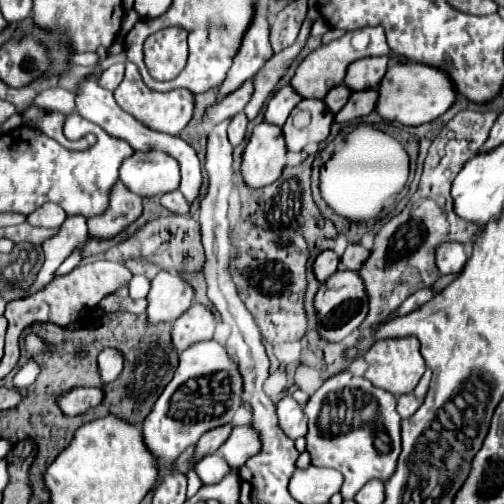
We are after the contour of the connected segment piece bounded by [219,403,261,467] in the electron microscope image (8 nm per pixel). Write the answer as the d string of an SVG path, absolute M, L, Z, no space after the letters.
M247 403L235 412L235 427L233 433L229 435L229 439L219 447L219 455L225 457L225 461L231 467L239 467L243 465L249 457L253 457L255 453L259 453L261 449L261 441L259 441L259 433L255 433L255 429L251 426L251 408Z

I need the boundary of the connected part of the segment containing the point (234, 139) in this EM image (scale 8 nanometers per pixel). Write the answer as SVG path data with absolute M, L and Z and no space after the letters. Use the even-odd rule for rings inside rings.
M237 113L231 119L231 123L229 123L229 141L231 141L233 147L237 147L239 143L243 143L245 133L247 133L247 123L249 123L249 119L243 113Z

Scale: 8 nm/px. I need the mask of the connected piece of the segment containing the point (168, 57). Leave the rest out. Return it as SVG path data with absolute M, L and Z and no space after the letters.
M167 27L144 43L144 63L153 79L175 79L187 61L187 33L181 27Z

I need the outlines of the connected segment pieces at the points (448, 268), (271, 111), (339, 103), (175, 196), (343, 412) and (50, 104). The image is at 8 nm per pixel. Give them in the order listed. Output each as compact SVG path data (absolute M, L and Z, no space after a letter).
M443 243L437 247L437 267L441 273L461 273L467 263L467 249L461 243Z
M281 87L279 91L273 93L273 97L267 101L267 109L265 109L265 121L273 123L273 125L283 125L289 117L289 113L293 111L293 107L301 101L301 97L289 87Z
M337 85L335 89L331 89L327 95L325 95L325 105L327 105L327 109L329 111L333 111L333 113L337 113L339 109L343 109L343 105L347 103L347 99L349 99L349 95L351 95L351 89L347 87L347 85Z
M179 191L165 193L161 197L161 205L167 207L171 213L177 213L177 215L187 215L189 213L189 203L185 201L185 197Z
M349 371L329 377L321 389L311 395L305 407L309 417L307 451L311 453L313 465L331 467L345 475L341 489L343 499L353 499L367 481L387 481L395 473L401 453L401 417L395 411L395 403L391 393Z
M51 87L51 89L41 91L37 99L33 101L33 105L43 107L43 109L55 109L69 115L75 111L75 93L61 87Z

